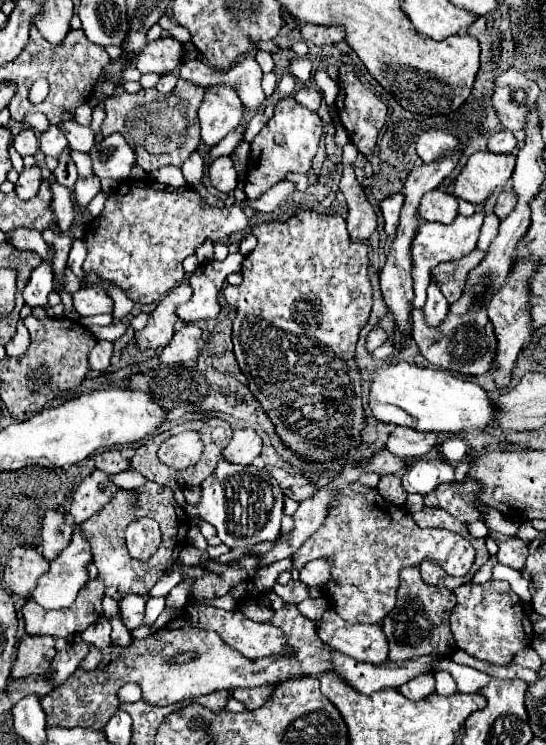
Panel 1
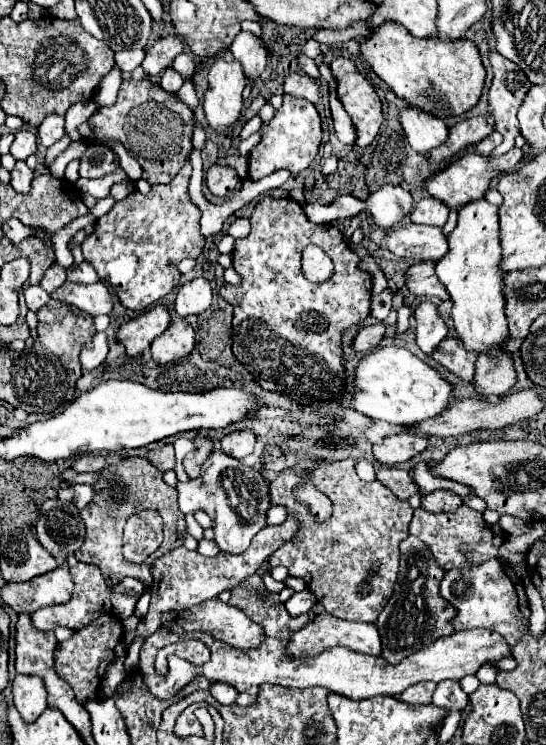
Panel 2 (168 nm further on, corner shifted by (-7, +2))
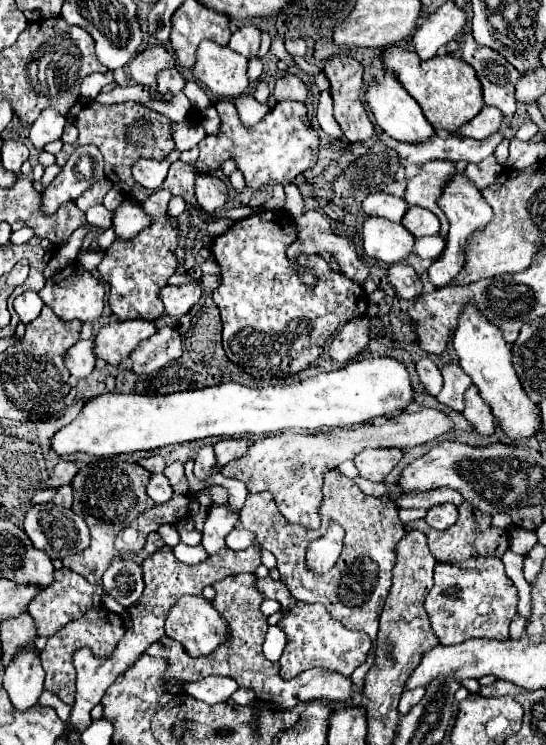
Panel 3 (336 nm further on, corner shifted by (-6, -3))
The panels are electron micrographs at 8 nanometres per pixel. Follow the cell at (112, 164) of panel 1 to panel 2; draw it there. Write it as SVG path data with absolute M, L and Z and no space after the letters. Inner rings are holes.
M89 143L87 151L81 157L79 175L87 179L97 179L113 173L115 169L119 169L117 153L103 143Z

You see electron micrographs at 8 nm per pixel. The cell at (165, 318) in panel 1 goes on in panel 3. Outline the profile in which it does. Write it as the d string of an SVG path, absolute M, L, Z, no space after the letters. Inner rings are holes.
M126 320L102 326L94 334L94 354L110 366L118 366L130 356L138 342L150 338L156 332L148 320Z

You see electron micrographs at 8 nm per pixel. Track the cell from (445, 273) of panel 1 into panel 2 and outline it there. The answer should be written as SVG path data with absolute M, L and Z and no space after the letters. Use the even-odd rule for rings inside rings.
M423 261L411 265L407 271L407 287L415 295L425 295L429 299L439 299L439 301L451 301L451 295L445 291L445 285L435 275L435 263L433 261Z

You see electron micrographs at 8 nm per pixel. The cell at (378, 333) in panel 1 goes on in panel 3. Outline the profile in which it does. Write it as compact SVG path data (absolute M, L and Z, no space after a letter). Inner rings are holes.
M368 316L352 318L332 338L328 348L330 360L336 364L348 362L354 356L358 356L368 346L368 342L370 342L370 318Z

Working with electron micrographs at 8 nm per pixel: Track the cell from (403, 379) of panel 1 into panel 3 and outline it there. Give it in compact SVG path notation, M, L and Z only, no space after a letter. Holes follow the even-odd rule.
M382 356L362 358L340 370L322 372L302 382L274 388L248 388L236 382L224 382L168 396L102 394L84 404L78 418L54 434L52 450L60 456L74 452L114 456L212 436L236 438L244 434L280 432L292 428L316 430L322 426L356 426L370 422L372 418L404 412L412 402L412 396L414 392L410 388L406 366L394 358Z

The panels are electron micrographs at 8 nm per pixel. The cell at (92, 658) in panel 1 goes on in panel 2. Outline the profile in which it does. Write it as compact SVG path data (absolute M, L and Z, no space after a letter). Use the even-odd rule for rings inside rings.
M105 613L101 617L97 617L97 621L91 621L85 629L79 629L77 635L69 641L59 643L57 647L57 671L61 673L61 677L65 677L65 681L69 681L69 685L73 685L73 691L77 693L77 699L85 703L85 697L89 697L89 693L93 693L93 689L97 689L97 685L101 683L107 665L115 659L115 645L121 641L123 637L123 627L119 623L119 619L113 613Z

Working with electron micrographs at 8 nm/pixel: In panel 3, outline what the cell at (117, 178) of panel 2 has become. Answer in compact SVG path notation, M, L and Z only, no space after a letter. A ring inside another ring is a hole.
M92 206L86 210L86 218L90 226L103 227L107 230L112 225L112 212L104 208L104 206Z

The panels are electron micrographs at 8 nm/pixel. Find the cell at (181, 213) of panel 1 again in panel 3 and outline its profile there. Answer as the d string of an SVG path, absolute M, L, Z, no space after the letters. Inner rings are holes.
M156 190L142 204L144 212L152 218L152 226L142 230L134 240L128 242L116 240L106 250L106 256L98 266L102 278L110 284L108 304L112 308L112 314L118 316L118 320L142 318L154 322L164 314L164 306L160 300L156 300L156 292L160 290L160 286L166 286L168 278L176 272L176 256L172 252L178 246L178 232L174 228L174 218L166 214L170 196L172 194L168 190Z

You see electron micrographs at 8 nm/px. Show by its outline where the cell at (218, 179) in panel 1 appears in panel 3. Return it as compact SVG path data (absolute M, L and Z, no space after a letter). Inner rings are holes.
M198 174L196 176L196 200L204 212L214 214L216 210L224 208L226 200L228 200L228 188L216 176Z

